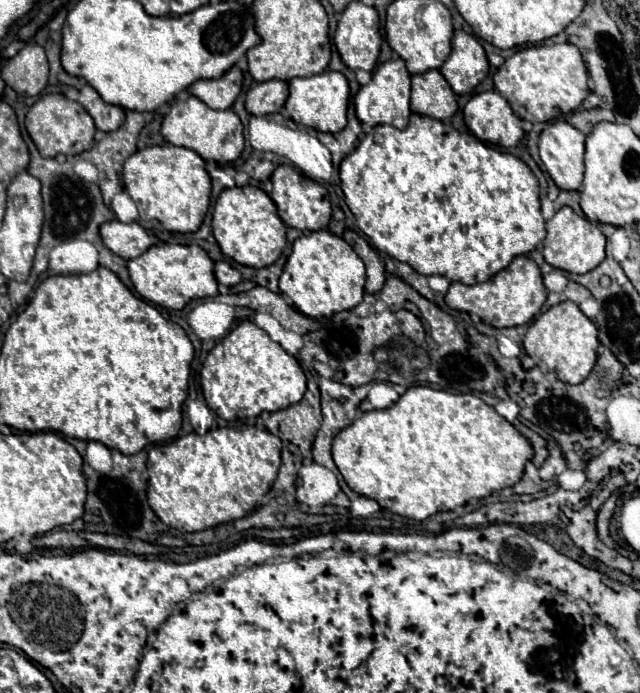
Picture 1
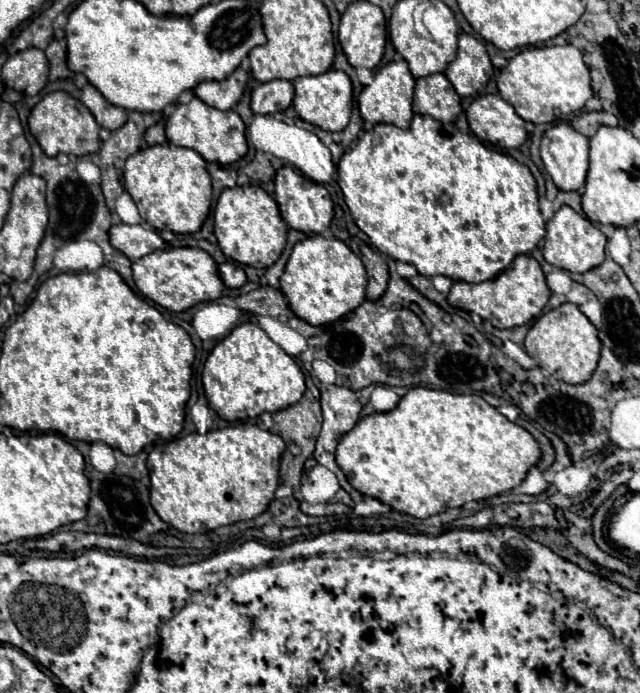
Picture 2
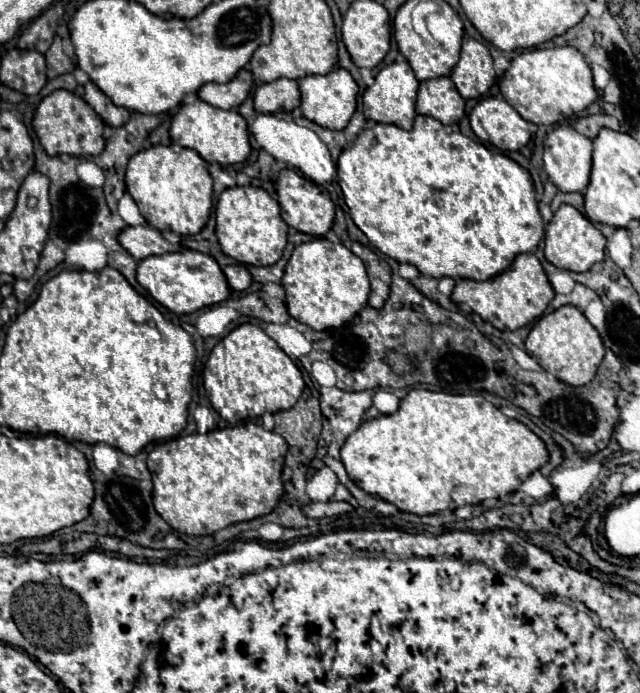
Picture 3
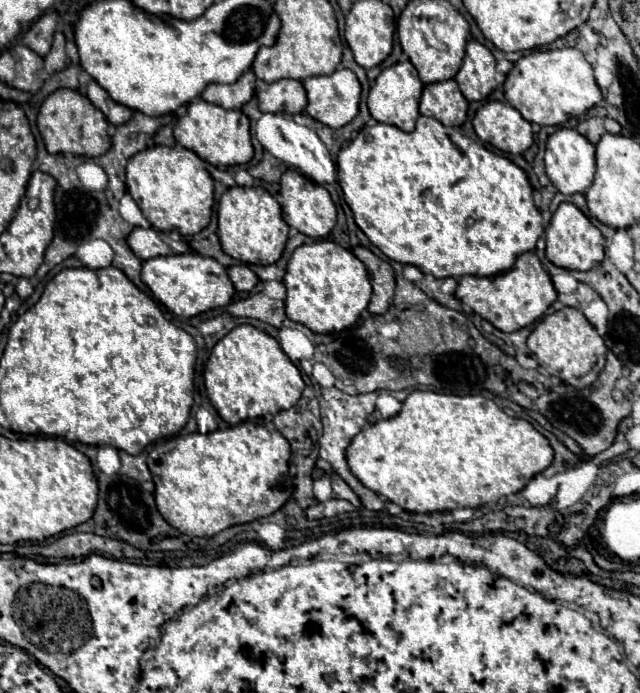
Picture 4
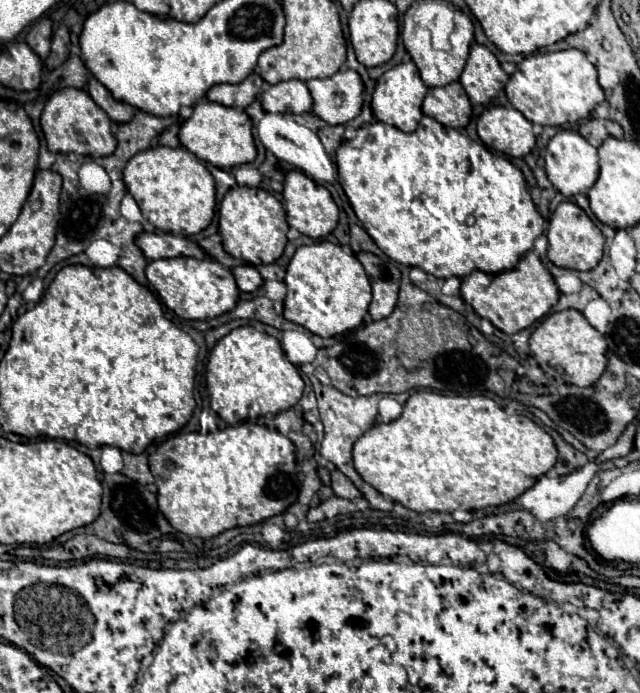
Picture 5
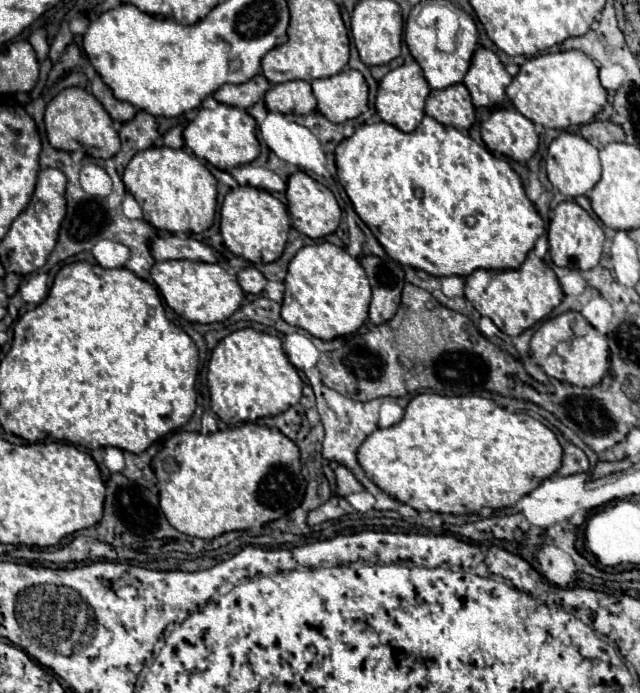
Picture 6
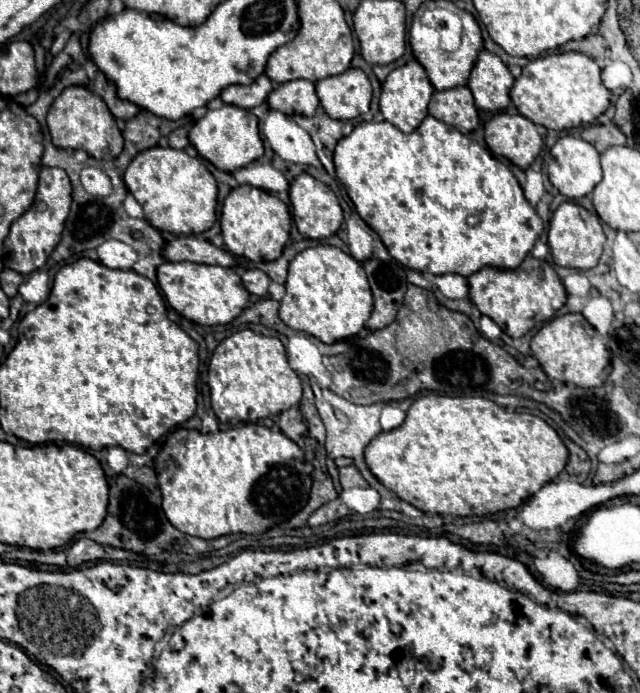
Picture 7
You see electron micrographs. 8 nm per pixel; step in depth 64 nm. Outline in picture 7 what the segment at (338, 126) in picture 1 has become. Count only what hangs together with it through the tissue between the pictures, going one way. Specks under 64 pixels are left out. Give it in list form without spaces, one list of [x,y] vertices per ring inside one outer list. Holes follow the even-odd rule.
[[[348,68],[338,76],[316,82],[320,106],[334,120],[352,120],[368,112],[372,86],[362,70]]]

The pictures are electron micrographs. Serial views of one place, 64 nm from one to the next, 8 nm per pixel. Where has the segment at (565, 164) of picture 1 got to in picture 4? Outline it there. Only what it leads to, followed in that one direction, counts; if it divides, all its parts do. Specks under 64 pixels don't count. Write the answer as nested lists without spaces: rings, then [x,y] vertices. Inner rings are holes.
[[[560,128],[556,130],[548,142],[546,142],[546,174],[552,180],[552,184],[558,188],[558,192],[562,194],[576,194],[576,192],[584,192],[592,180],[594,180],[594,144],[584,138],[582,134],[578,134],[572,128]]]

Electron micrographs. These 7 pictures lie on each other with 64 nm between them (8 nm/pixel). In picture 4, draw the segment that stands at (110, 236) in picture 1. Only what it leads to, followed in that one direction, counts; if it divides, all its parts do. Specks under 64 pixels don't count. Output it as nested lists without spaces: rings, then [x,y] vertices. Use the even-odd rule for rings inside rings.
[[[134,228],[128,238],[128,246],[140,260],[148,260],[154,256],[168,256],[168,254],[186,254],[190,246],[184,240],[170,240],[168,234],[156,232],[154,228]]]

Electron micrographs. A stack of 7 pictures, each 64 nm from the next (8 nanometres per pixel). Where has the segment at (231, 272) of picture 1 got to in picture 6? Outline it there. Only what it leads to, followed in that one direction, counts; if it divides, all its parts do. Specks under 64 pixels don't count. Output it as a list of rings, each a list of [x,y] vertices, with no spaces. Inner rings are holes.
[[[248,266],[248,268],[238,272],[238,284],[248,294],[260,294],[264,290],[266,282],[268,280],[262,276],[262,272],[258,272],[254,266]]]

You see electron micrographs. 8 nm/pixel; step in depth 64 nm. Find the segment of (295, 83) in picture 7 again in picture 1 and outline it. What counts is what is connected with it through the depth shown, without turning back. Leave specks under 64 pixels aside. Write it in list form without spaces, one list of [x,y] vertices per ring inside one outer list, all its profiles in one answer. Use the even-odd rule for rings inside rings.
[[[268,80],[254,84],[246,94],[246,110],[252,116],[266,116],[280,112],[288,96],[288,84],[282,80]]]

